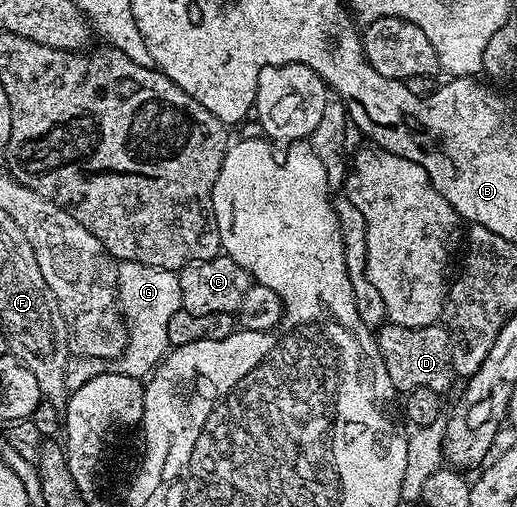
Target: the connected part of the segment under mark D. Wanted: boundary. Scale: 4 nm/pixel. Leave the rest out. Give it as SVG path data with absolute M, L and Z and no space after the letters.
M385 324L376 331L377 347L381 350L381 359L387 368L387 382L391 387L408 392L415 388L431 388L445 392L455 382L451 364L451 344L449 330L441 324L424 326L416 330L406 326Z

